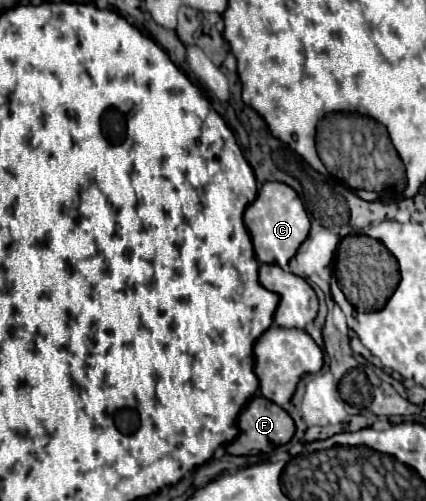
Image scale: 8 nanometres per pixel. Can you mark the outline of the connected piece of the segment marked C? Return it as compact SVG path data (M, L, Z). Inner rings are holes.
M274 181L262 185L256 201L244 213L244 223L252 237L256 257L262 263L274 263L286 271L288 271L288 261L296 255L298 247L310 233L310 219L302 201L298 199L298 193L292 187Z

